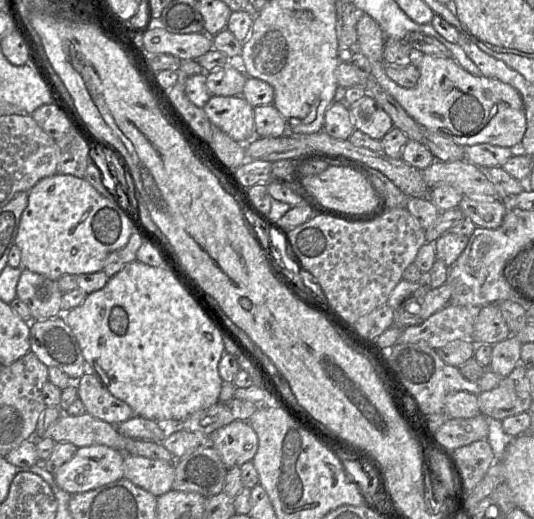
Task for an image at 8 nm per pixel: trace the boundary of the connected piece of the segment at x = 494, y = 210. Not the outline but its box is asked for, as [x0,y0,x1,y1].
[458,194,506,229]

